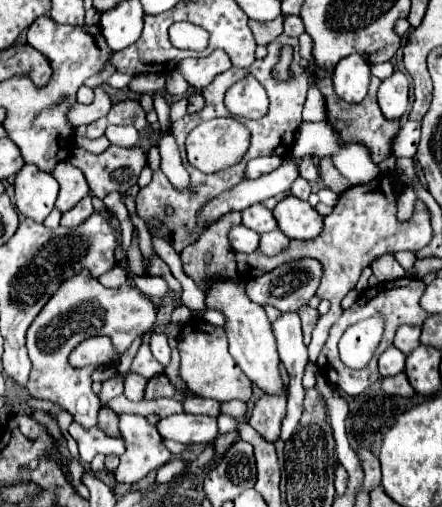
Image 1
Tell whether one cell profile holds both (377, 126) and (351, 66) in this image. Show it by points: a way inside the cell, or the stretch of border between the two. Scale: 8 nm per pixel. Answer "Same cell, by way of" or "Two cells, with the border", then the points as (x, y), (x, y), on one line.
Two cells, with the border (333, 84), (335, 92), (341, 100), (351, 104), (358, 104), (368, 94), (372, 76)

